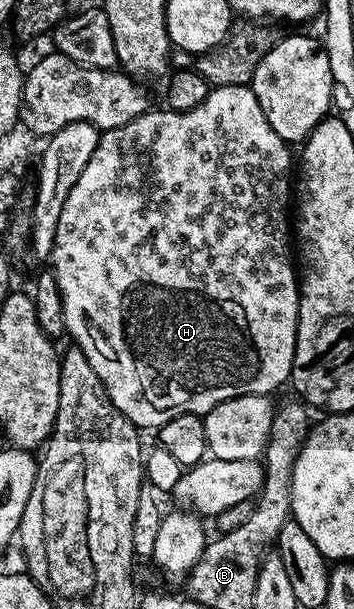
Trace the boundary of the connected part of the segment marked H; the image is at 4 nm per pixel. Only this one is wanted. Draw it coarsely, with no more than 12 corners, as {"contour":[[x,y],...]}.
{"contour":[[253,88],[99,135],[49,267],[142,430],[290,379]]}

